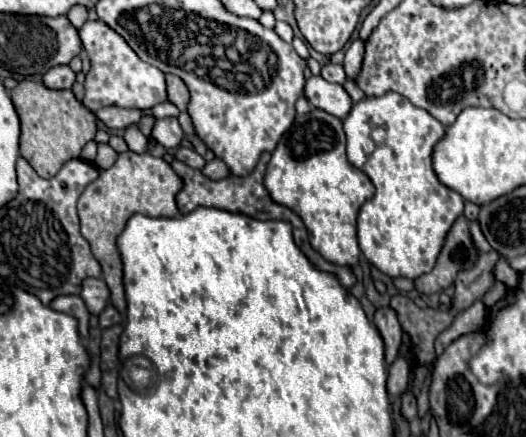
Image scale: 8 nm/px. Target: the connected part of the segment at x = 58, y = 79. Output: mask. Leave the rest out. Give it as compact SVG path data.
M55 66L43 76L43 84L51 90L71 88L75 82L75 72L69 66Z

